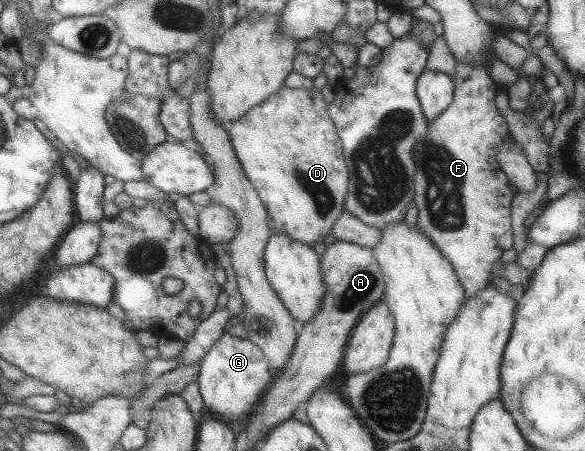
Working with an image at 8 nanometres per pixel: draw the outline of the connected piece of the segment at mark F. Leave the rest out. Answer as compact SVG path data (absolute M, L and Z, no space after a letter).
M458 62L456 64L457 80L455 81L453 102L444 110L435 120L429 120L430 130L423 138L417 141L414 146L413 158L416 164L416 173L414 176L415 198L414 202L418 208L418 218L416 226L418 226L430 239L435 243L435 247L439 248L441 255L451 262L455 267L455 273L459 278L459 283L465 287L465 297L475 297L479 291L485 289L491 282L493 275L493 266L501 259L503 252L509 251L513 247L513 228L512 221L512 200L515 192L509 188L508 176L503 172L498 159L498 148L504 143L504 139L508 136L510 130L506 118L500 113L498 101L502 97L499 84L491 79L490 73L485 64L474 64L473 66L467 62Z

